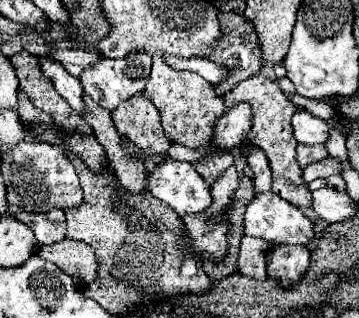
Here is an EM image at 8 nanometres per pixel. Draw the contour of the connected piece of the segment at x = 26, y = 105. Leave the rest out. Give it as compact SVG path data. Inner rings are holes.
M20 91L20 119L28 125L36 125L36 123L52 123L52 117L40 109L36 109L30 99Z

